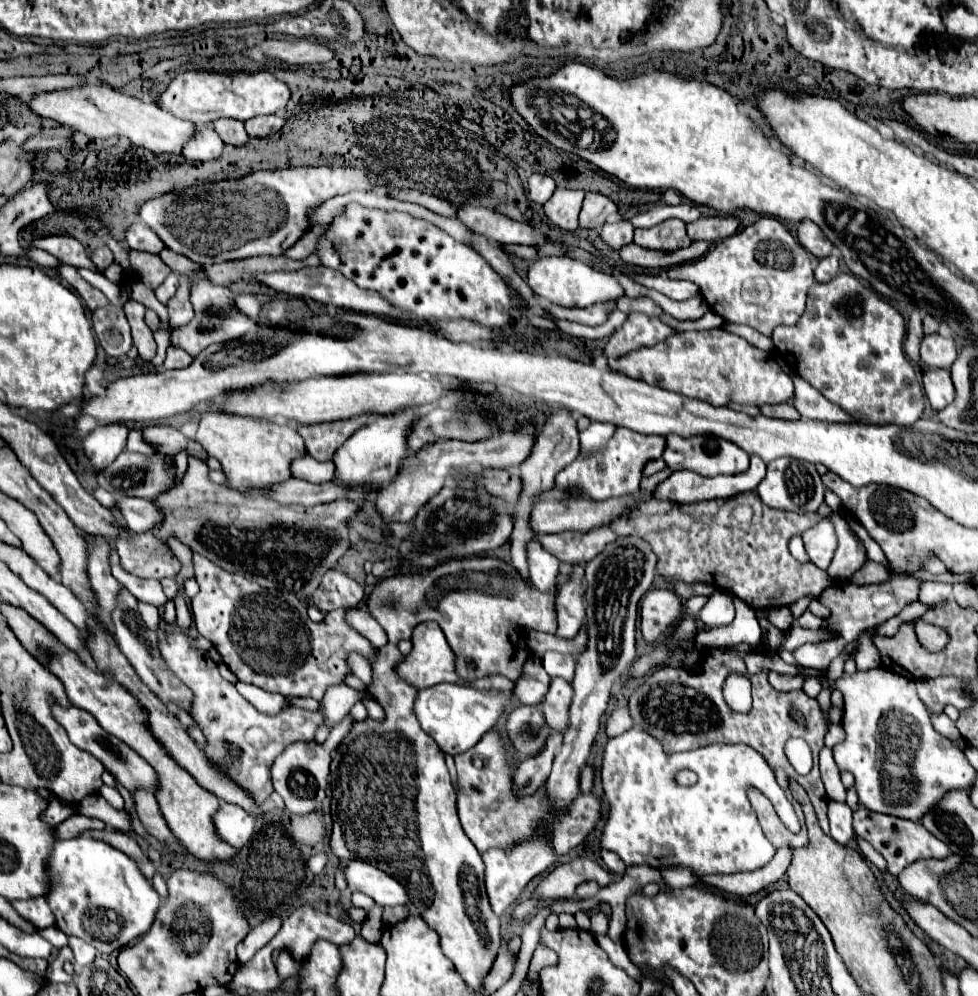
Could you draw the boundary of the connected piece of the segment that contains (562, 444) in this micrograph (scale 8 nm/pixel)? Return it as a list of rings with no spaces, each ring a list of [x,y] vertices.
[[[559,409],[547,417],[543,423],[541,433],[537,435],[537,441],[531,449],[531,457],[519,465],[519,477],[521,477],[521,493],[515,505],[515,529],[511,533],[511,563],[521,575],[523,581],[529,581],[529,569],[527,569],[527,545],[537,537],[535,531],[529,527],[529,515],[533,509],[533,503],[537,497],[549,489],[555,489],[555,475],[565,469],[575,457],[579,455],[579,431],[577,431],[577,421],[567,409]]]

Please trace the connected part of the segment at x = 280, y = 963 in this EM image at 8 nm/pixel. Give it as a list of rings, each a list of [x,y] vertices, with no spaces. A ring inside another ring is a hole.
[[[281,953],[277,959],[277,969],[281,977],[287,977],[287,973],[291,973],[291,969],[297,969],[297,963],[293,957],[289,957],[289,953]]]

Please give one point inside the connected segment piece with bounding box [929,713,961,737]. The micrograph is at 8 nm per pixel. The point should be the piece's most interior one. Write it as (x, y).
(942, 723)

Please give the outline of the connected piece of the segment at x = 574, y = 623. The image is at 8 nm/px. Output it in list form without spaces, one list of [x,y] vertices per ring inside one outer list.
[[[573,565],[571,573],[563,581],[559,595],[555,601],[557,613],[557,636],[564,639],[573,638],[585,621],[585,605],[583,605],[583,567]]]

